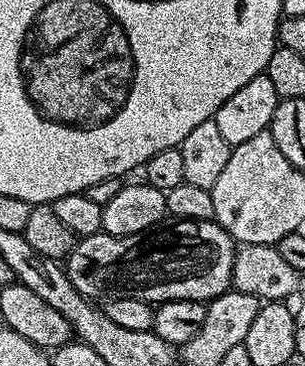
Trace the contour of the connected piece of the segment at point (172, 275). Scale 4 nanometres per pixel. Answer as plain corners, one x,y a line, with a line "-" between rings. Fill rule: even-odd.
172,219
138,235
111,237
101,231
79,238
68,252
66,268
72,286
89,299
95,298
95,293
117,289
121,297
149,303
174,299
207,303
229,292
236,250
232,236
214,219

